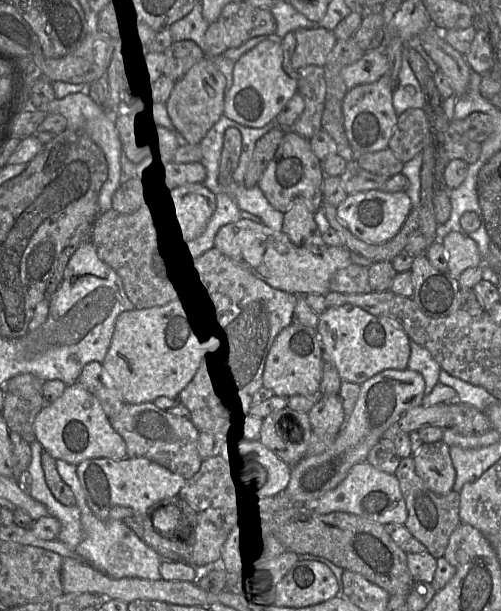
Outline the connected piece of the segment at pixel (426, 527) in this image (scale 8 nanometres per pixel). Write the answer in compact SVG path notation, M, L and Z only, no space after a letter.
M412 455L401 458L394 475L399 481L408 512L405 527L412 537L426 546L428 553L434 558L443 557L451 534L461 523L459 493L452 490L448 494L440 495L428 489L416 473Z

